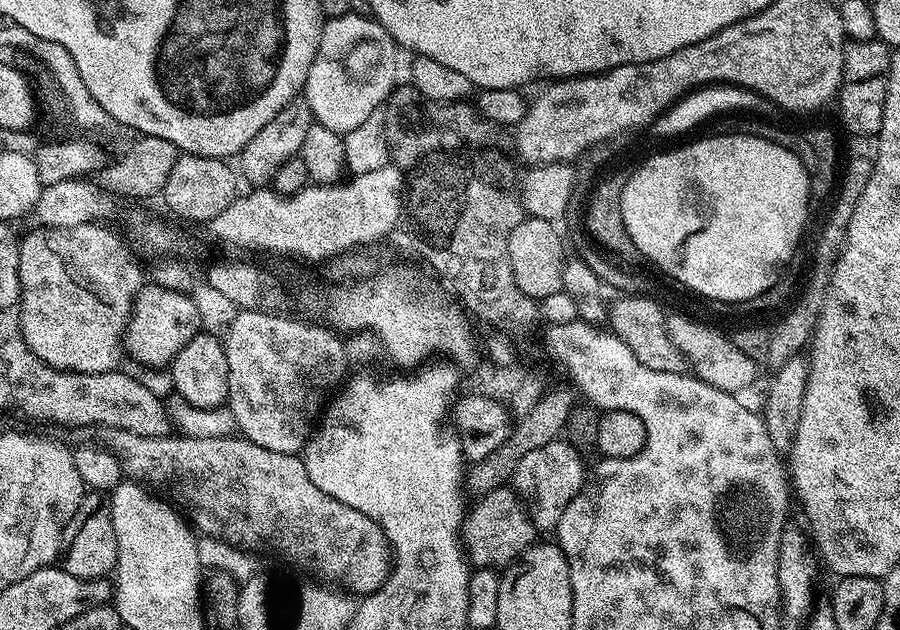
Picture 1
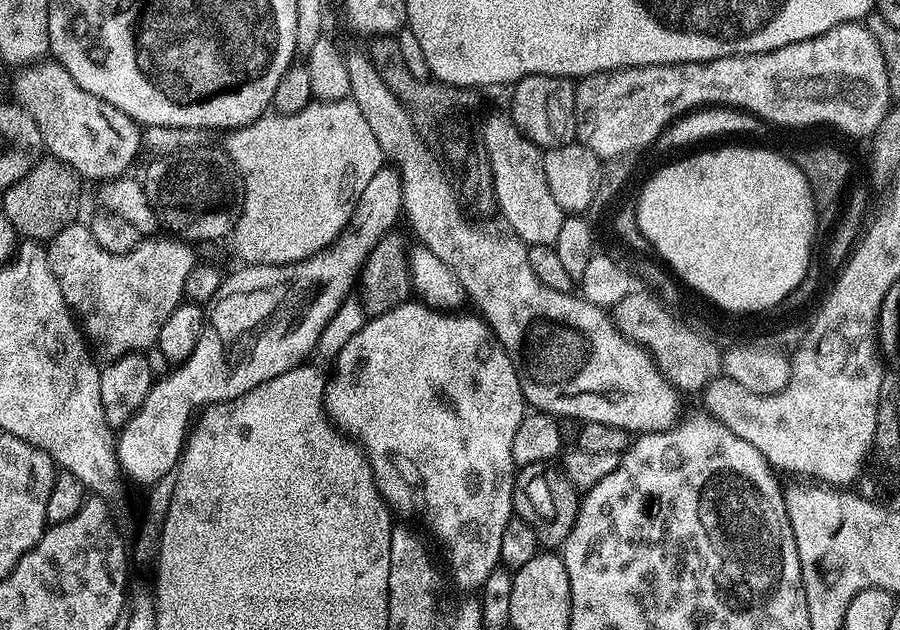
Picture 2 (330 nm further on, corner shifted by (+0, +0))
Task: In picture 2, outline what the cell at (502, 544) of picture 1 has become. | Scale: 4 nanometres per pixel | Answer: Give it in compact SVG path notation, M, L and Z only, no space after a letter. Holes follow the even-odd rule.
M551 463L526 464L517 471L516 485L512 495L512 506L515 515L525 520L540 539L541 545L548 550L556 550L570 534L578 518L582 499L576 485L570 483L559 467Z

